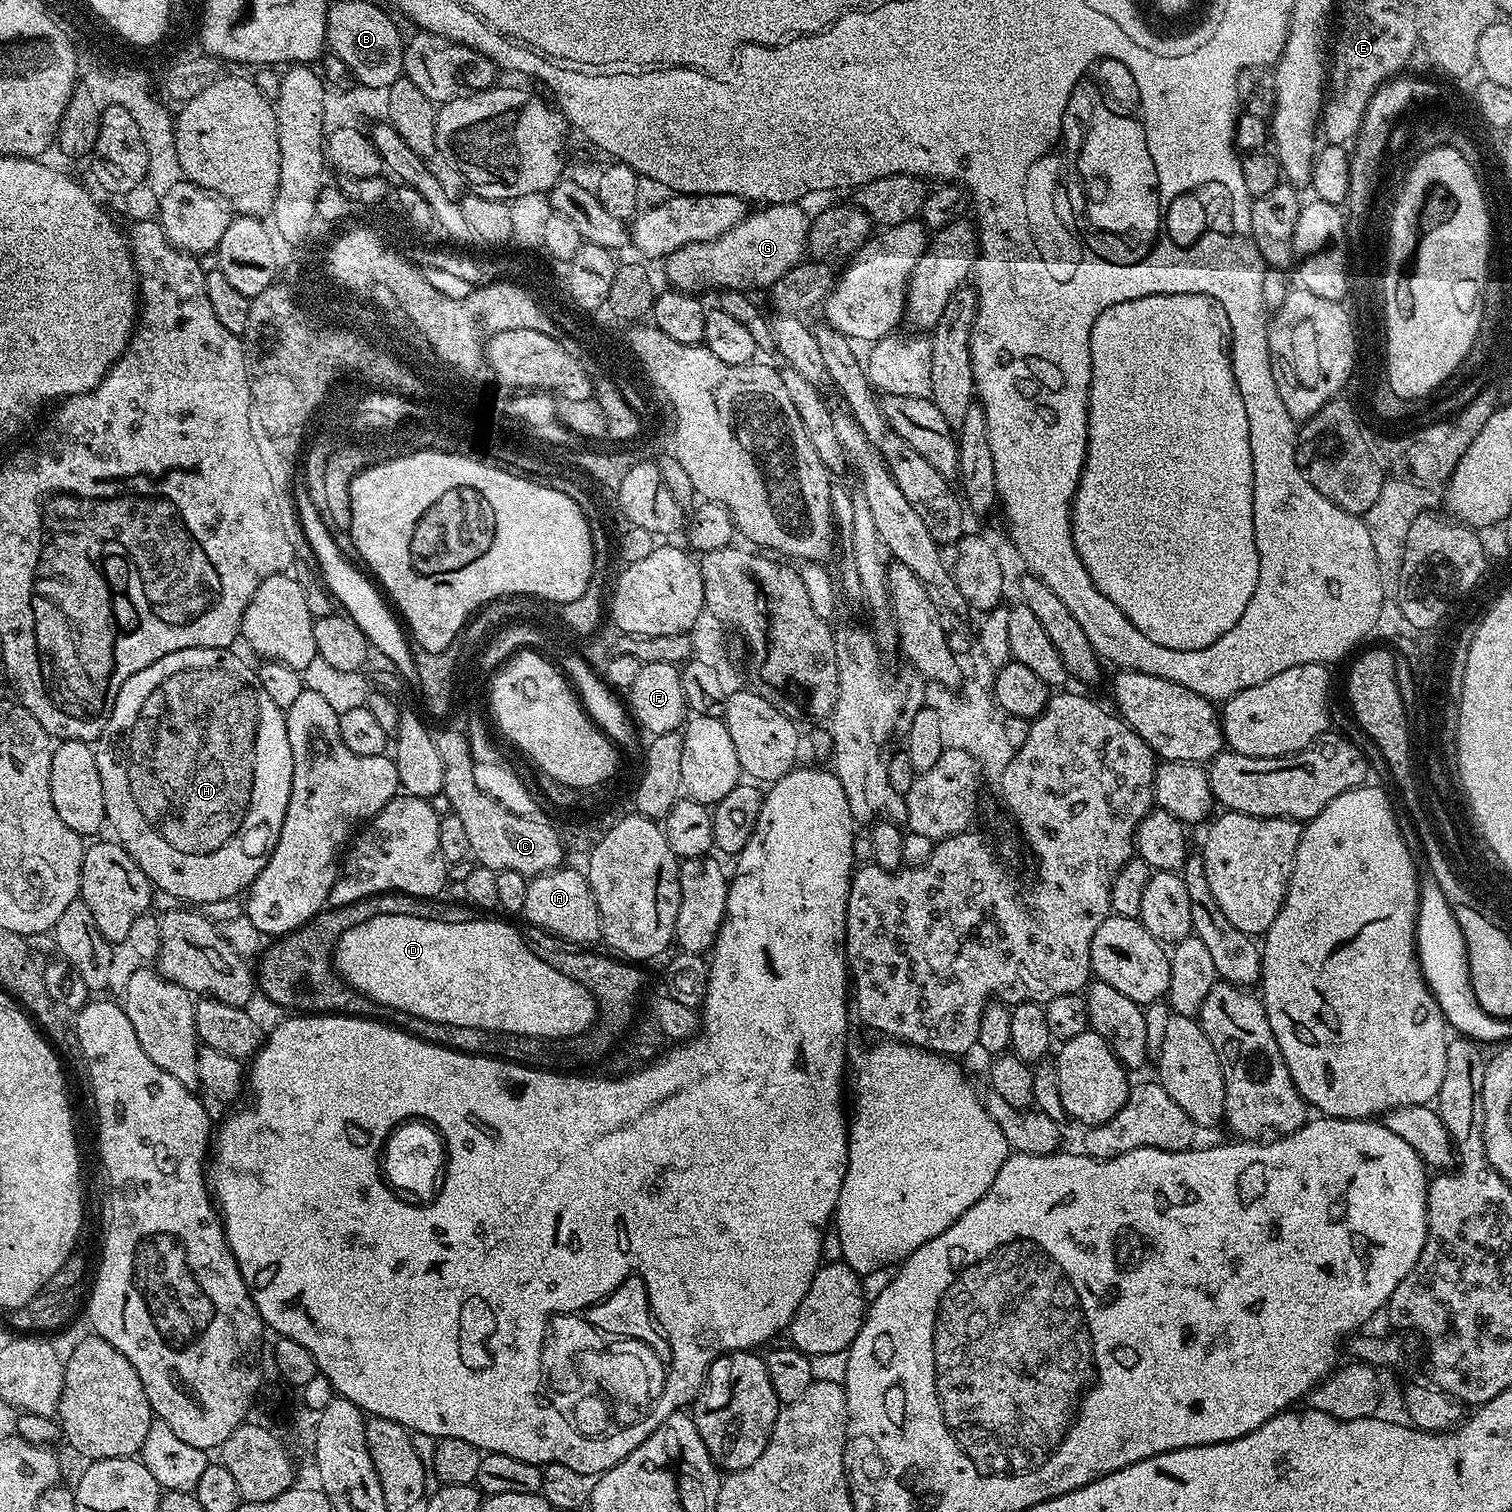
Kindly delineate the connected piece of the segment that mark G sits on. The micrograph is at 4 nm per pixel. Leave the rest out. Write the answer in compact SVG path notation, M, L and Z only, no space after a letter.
M772 202L767 205L765 212L756 212L735 224L726 234L714 238L710 242L694 242L674 250L663 261L662 267L668 275L668 280L677 292L700 294L703 288L716 288L715 290L753 290L752 288L764 288L775 284L778 278L782 278L791 268L801 263L808 247L809 213L800 209L796 202Z

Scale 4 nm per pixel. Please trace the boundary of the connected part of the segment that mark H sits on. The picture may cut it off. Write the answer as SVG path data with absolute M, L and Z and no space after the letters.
M223 648L178 650L174 654L166 654L166 658L158 658L158 662L146 666L146 670L138 670L138 674L126 678L126 682L118 690L118 698L108 716L108 724L100 733L98 747L95 749L98 774L102 778L104 815L110 828L112 824L116 831L115 839L128 851L130 858L138 862L140 869L159 891L192 906L199 906L202 902L218 902L222 898L243 893L254 882L278 842L292 793L292 755L284 721L285 709L274 706L270 694L262 690L256 668L234 653L235 651Z

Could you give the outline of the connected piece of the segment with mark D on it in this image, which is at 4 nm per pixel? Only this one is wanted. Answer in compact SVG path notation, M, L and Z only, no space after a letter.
M382 914L370 918L364 924L354 926L341 934L340 940L334 949L334 967L340 973L341 978L344 979L345 984L350 985L356 992L361 992L367 1000L371 1000L373 1004L381 1009L392 1008L393 1013L405 1012L409 1018L416 1019L417 1016L420 1020L429 1020L429 1025L432 1026L449 1024L459 1029L477 1028L487 1032L509 1032L510 1034L522 1034L523 1036L540 1036L543 1040L567 1040L569 1038L583 1037L598 1020L596 999L593 998L591 991L583 988L579 980L554 970L554 966L550 966L544 961L541 953L530 950L530 946L524 941L519 927L517 929L511 928L510 925L503 924L500 920L483 920L483 918L475 920L427 920L426 918L407 916L406 914Z

